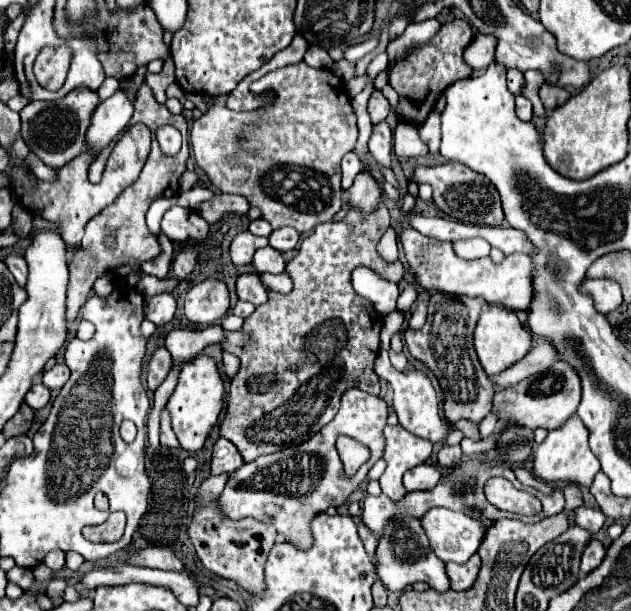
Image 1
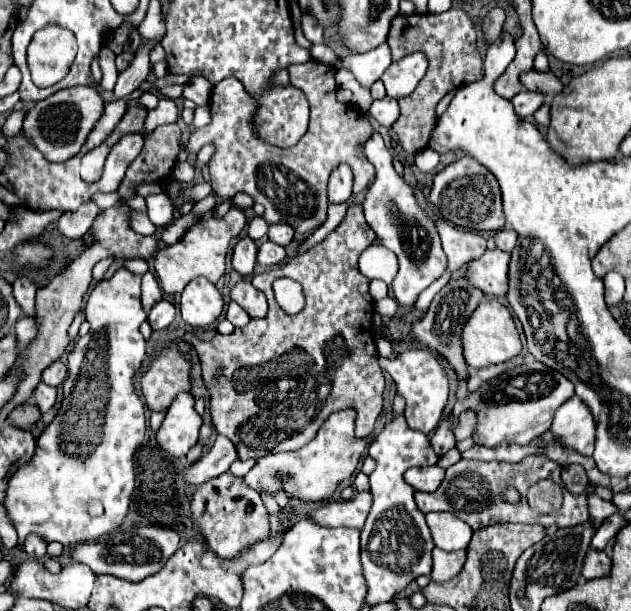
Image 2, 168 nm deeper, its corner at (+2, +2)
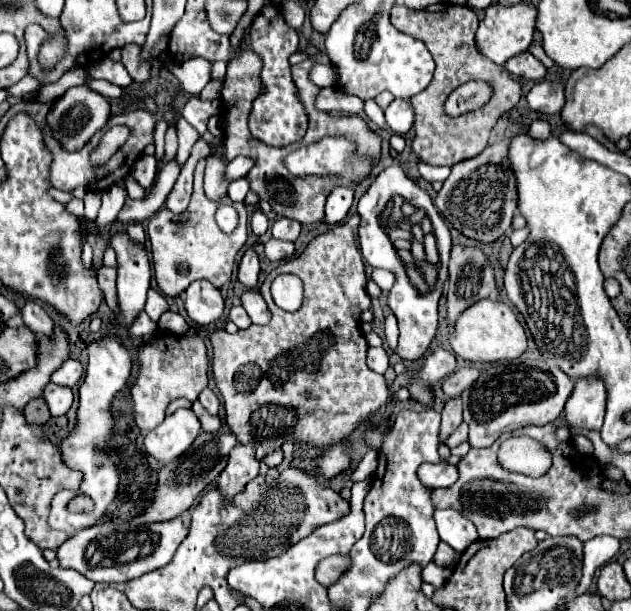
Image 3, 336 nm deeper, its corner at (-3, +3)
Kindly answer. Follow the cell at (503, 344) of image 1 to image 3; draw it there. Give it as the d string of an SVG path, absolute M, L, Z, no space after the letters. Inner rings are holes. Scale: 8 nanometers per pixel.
M480 299L476 305L466 309L450 335L450 345L456 355L460 355L466 361L482 361L482 363L492 363L492 361L512 361L518 359L526 351L526 333L520 321L516 319L516 313L500 301L490 301L490 299Z

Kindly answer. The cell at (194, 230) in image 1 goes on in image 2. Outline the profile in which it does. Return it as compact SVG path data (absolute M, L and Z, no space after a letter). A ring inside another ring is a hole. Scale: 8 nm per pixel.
M165 192L161 194L150 195L145 198L147 202L147 212L149 212L149 218L155 226L163 228L167 224L173 222L173 216L175 216L175 206L173 202L169 200L169 196Z

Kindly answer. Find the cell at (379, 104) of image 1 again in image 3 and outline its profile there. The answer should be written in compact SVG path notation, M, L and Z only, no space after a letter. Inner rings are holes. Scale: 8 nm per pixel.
M394 99L388 107L386 107L386 123L388 127L398 133L404 135L412 123L414 123L414 113L412 113L412 105L406 99Z

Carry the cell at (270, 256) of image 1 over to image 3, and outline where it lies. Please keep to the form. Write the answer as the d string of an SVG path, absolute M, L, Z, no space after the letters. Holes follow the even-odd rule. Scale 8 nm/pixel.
M270 239L264 245L264 253L270 261L282 261L294 253L294 243L290 241L280 241L280 239Z

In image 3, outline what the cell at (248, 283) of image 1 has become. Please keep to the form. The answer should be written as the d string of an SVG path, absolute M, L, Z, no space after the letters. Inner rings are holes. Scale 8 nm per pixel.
M254 289L244 291L244 295L242 295L242 305L244 305L246 313L250 315L252 323L256 323L256 325L264 325L264 323L270 321L268 305L266 305L264 297L262 297L258 291L254 291Z

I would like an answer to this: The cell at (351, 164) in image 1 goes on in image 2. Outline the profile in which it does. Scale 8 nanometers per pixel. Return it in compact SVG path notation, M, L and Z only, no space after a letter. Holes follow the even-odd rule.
M337 166L331 172L329 184L327 184L327 198L331 204L343 204L351 198L351 186L353 186L353 176L349 166Z

